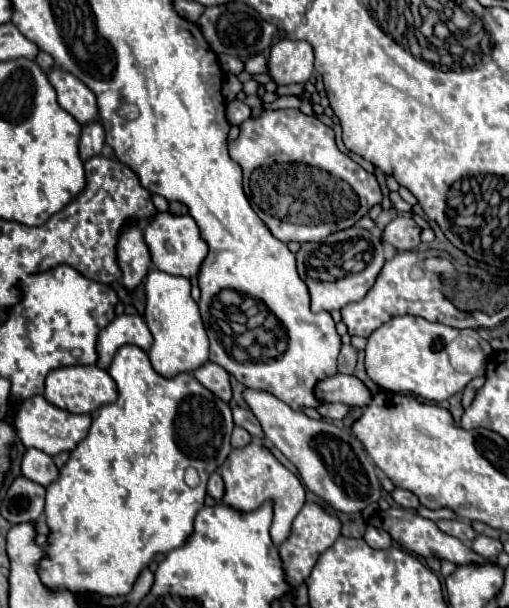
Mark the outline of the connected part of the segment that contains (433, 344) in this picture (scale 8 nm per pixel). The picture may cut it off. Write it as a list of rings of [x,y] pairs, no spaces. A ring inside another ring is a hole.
[[[395,316],[377,328],[365,346],[365,370],[373,382],[391,392],[415,394],[427,402],[441,402],[461,392],[473,374],[457,372],[445,352],[443,342],[465,334],[459,328],[427,322],[421,316]]]

